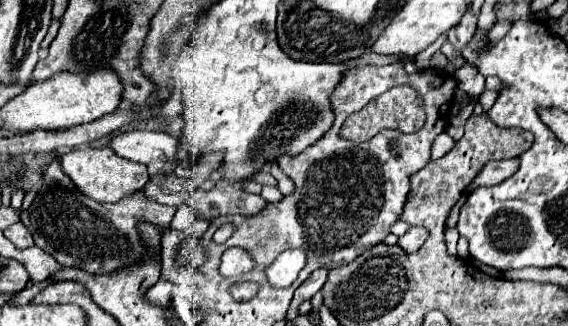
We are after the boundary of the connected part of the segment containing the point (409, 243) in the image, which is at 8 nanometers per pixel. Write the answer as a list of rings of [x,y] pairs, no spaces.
[[[411,227],[403,237],[399,237],[397,239],[397,245],[401,247],[401,249],[405,249],[405,251],[417,251],[423,243],[425,243],[425,239],[427,239],[427,229],[423,231],[423,227]]]

